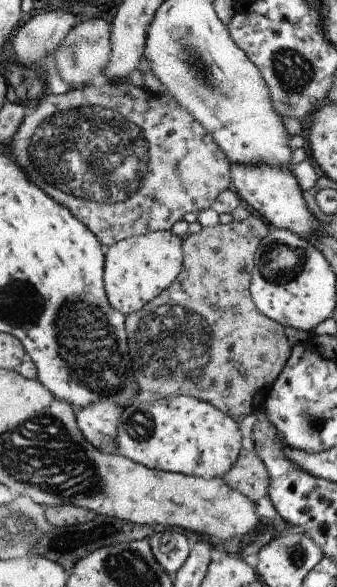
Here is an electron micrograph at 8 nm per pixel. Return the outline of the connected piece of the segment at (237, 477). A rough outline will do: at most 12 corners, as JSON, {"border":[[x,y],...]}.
{"border":[[241,448],[222,479],[253,503],[267,495],[268,474],[254,450]]}

